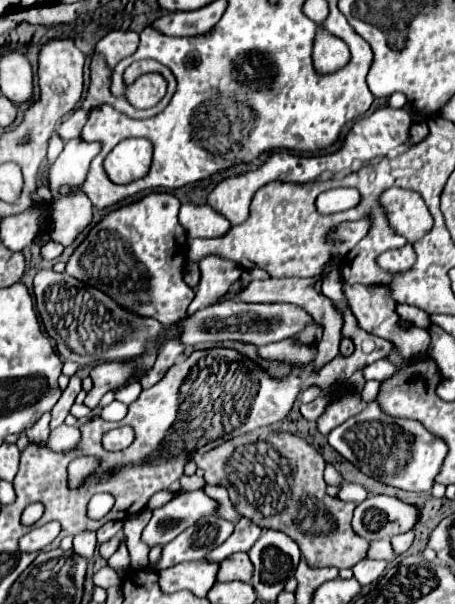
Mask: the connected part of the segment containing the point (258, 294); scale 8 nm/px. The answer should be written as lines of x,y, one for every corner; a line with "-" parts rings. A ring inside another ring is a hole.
330,259
324,267
324,273
322,275
314,275
314,277
308,277
308,279
266,279
266,281
250,281
246,285
240,285
238,283
238,291
236,291
236,297
240,301
246,301
246,303
294,303
294,305
300,305
302,309
306,309
312,319
316,323
322,325
324,329
324,337
322,341
318,343
318,355
314,359
314,367
322,367
324,363
332,361
336,355
338,355
338,345
342,341
342,327
344,327
344,315
340,313
340,309
336,309
336,305
322,295
322,277
332,271
336,265
334,265
334,259

